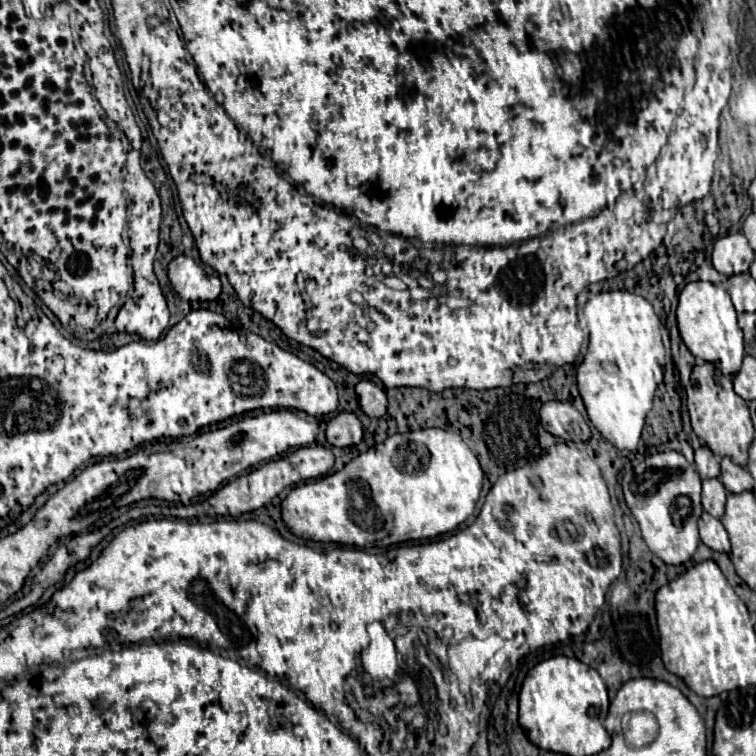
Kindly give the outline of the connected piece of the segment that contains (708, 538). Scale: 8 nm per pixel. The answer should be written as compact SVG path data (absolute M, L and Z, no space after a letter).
M704 512L698 520L698 528L700 528L700 540L706 546L710 546L712 550L718 550L718 552L726 552L726 554L730 552L728 534L726 534L726 530L718 518Z

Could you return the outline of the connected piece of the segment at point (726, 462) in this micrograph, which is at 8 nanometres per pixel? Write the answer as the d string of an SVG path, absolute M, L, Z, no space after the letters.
M728 456L722 458L722 474L718 476L718 480L724 484L724 488L728 492L744 492L752 488L752 480L750 480L750 472L744 466L734 464Z

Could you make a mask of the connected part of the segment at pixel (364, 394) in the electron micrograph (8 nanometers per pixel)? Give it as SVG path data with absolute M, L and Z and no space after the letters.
M360 380L354 388L356 396L358 396L358 404L360 410L368 416L368 418L380 418L386 414L386 394L382 388L378 388L374 382L370 380Z

